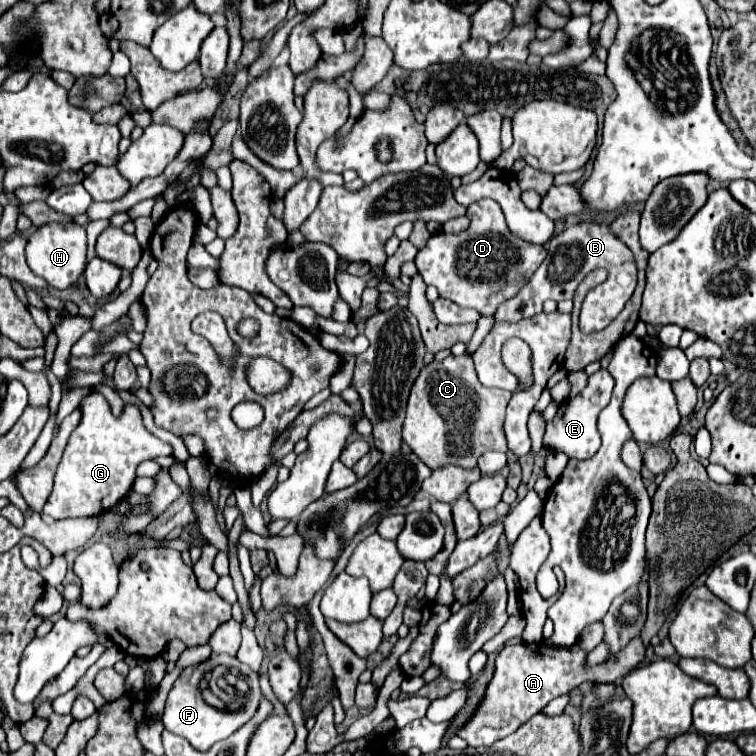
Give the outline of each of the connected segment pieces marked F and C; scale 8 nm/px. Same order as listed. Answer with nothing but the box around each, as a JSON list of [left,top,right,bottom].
[[163,656,261,752],[403,356,509,470]]

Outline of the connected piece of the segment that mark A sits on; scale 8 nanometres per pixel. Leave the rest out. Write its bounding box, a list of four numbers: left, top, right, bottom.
[457,638,645,746]

